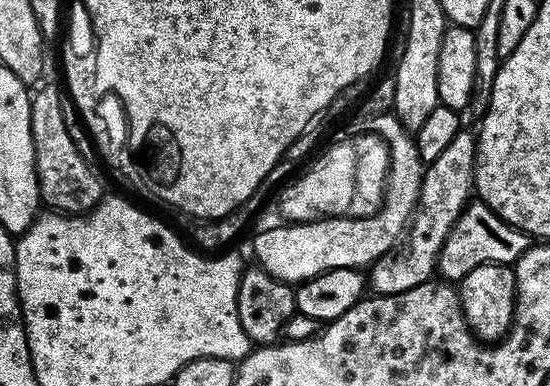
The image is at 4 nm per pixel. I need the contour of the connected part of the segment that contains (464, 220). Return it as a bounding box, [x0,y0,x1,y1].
[437,202,532,282]

